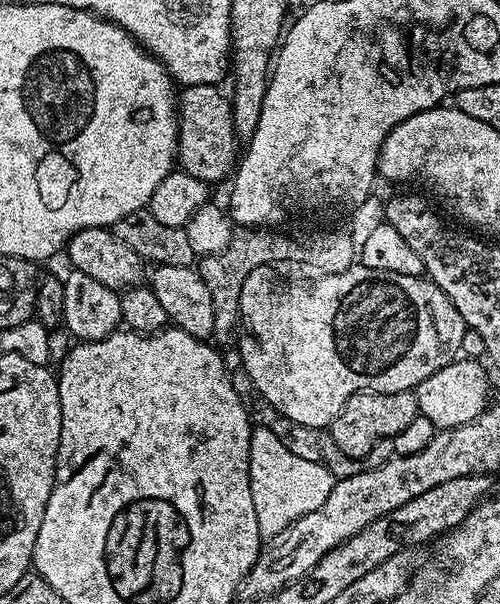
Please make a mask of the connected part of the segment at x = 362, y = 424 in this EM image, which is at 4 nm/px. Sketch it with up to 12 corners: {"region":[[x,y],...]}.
{"region":[[416,392],[356,393],[328,430],[365,459],[418,416]]}

